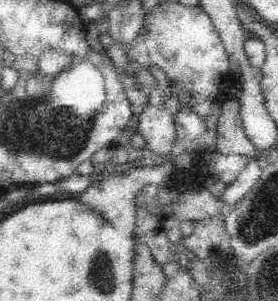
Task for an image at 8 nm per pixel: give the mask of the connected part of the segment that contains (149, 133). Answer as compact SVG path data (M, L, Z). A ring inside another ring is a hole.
M165 104L149 105L138 115L138 133L146 141L147 148L160 156L166 156L177 143L174 115Z

